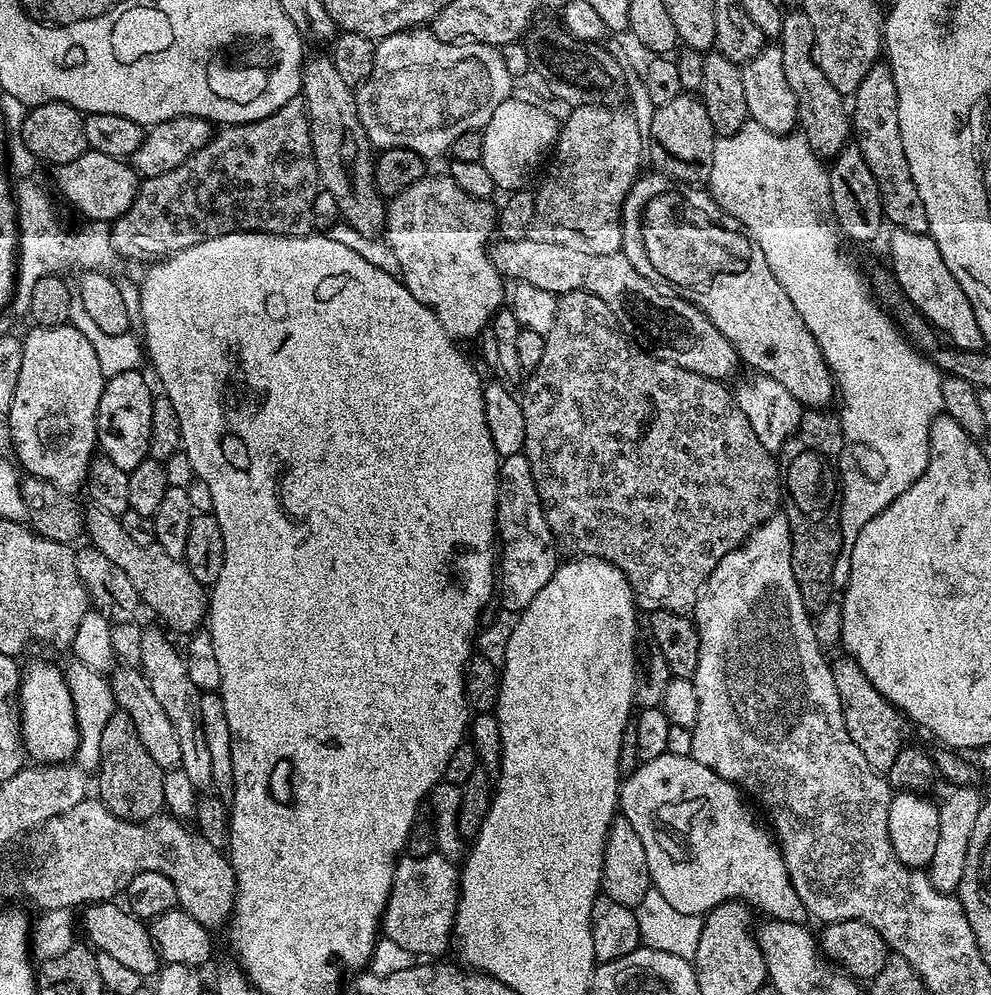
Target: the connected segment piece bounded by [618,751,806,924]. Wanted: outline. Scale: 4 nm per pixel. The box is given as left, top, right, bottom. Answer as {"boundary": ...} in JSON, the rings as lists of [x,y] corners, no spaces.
{"boundary":[[[666,751],[658,758],[637,763],[633,772],[629,776],[623,777],[618,808],[622,813],[623,819],[630,822],[634,834],[638,834],[638,838],[642,838],[642,850],[646,850],[646,866],[652,875],[651,887],[660,891],[662,898],[666,898],[666,901],[670,902],[671,906],[674,906],[679,914],[703,917],[711,912],[713,908],[718,907],[720,904],[725,904],[728,900],[738,900],[751,906],[757,913],[765,912],[763,915],[773,920],[785,920],[795,924],[804,924],[806,913],[802,902],[798,898],[798,894],[794,890],[794,886],[790,882],[790,874],[786,870],[786,862],[780,854],[779,843],[777,843],[773,833],[765,825],[764,829],[756,821],[756,816],[748,809],[747,803],[749,804],[749,801],[742,795],[741,789],[737,788],[735,784],[731,784],[726,778],[714,774],[714,770],[702,766],[702,762],[692,759],[691,756],[679,756]]]}

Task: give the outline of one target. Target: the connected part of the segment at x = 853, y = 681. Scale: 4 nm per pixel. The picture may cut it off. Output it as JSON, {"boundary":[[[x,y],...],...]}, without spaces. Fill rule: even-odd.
{"boundary":[[[841,655],[841,660],[831,661],[834,686],[838,690],[838,698],[842,706],[842,718],[846,722],[846,734],[854,738],[854,746],[862,750],[866,762],[877,772],[887,773],[890,766],[894,766],[894,758],[898,758],[901,748],[905,747],[904,724],[906,717],[904,713],[895,708],[891,702],[866,678],[864,671],[854,662],[851,656]]]}

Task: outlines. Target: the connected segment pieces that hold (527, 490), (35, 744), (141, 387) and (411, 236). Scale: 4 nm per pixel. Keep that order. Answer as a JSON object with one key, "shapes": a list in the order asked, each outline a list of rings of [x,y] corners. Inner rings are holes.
{"shapes":[[[[523,452],[503,457],[500,462],[498,478],[498,502],[496,503],[496,534],[498,537],[498,600],[500,608],[506,612],[521,613],[538,593],[542,586],[550,582],[558,567],[558,545],[550,526],[546,522],[546,514],[542,510],[542,502],[538,498],[538,490],[534,486],[534,470],[530,470],[530,462]]],[[[40,660],[29,668],[23,669],[20,677],[20,691],[18,693],[18,719],[20,721],[20,738],[24,741],[24,750],[29,757],[32,756],[37,765],[62,764],[71,761],[76,755],[78,746],[78,726],[74,714],[74,702],[68,689],[65,673],[60,672],[52,664]]],[[[140,370],[114,374],[104,381],[96,415],[96,443],[102,455],[126,473],[132,472],[138,462],[149,459],[153,395],[154,389]]],[[[425,174],[418,182],[414,182],[414,186],[406,186],[406,190],[402,190],[402,194],[391,197],[386,204],[384,232],[386,233],[386,241],[390,250],[392,250],[395,257],[398,258],[398,266],[400,267],[399,279],[404,281],[405,286],[410,290],[410,294],[414,294],[414,298],[418,298],[418,302],[422,302],[427,308],[434,310],[438,322],[442,322],[442,326],[447,330],[449,336],[460,342],[474,339],[483,328],[485,331],[485,329],[491,325],[497,312],[505,307],[506,304],[506,288],[504,292],[506,280],[494,266],[494,262],[490,255],[490,241],[493,239],[494,233],[498,228],[498,212],[494,207],[494,204],[492,208],[492,202],[493,201],[488,198],[466,194],[466,190],[462,190],[462,186],[458,186],[452,181],[451,175],[444,174],[444,176],[432,176],[432,174]]]]}

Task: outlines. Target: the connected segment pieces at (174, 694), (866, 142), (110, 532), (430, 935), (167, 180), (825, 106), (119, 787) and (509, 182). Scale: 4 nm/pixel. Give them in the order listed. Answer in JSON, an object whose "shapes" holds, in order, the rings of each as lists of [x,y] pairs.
{"shapes":[[[[148,628],[140,636],[140,661],[138,667],[148,680],[150,690],[154,690],[154,698],[166,710],[170,722],[174,726],[174,734],[178,734],[178,746],[182,749],[180,769],[194,782],[197,790],[212,788],[212,769],[210,767],[210,750],[206,750],[206,742],[200,729],[198,702],[200,691],[190,682],[188,677],[188,661],[183,655],[176,653],[171,642],[156,628]]],[[[860,116],[860,128],[855,130],[854,136],[856,146],[862,150],[866,164],[878,182],[885,221],[895,228],[913,230],[915,233],[927,232],[929,223],[926,221],[926,206],[909,172],[899,121],[880,120],[880,116],[876,116],[876,120],[864,120],[864,116]]],[[[89,507],[86,512],[86,536],[91,547],[102,550],[114,566],[119,566],[130,578],[134,590],[138,590],[140,599],[145,609],[149,608],[156,616],[161,616],[176,632],[191,634],[205,623],[208,614],[209,593],[205,585],[190,574],[190,570],[184,565],[183,560],[170,558],[156,544],[150,546],[138,546],[122,530],[122,522],[119,516],[111,516],[105,510]]],[[[439,852],[428,856],[401,855],[396,862],[392,889],[384,907],[383,939],[397,943],[416,958],[440,958],[454,940],[456,900],[460,896],[457,865]]],[[[297,98],[286,102],[286,106],[274,110],[274,114],[270,114],[261,120],[255,120],[249,124],[229,124],[221,127],[212,139],[206,142],[206,146],[202,146],[202,150],[198,150],[193,156],[186,158],[186,162],[182,162],[182,166],[170,170],[170,174],[147,177],[136,192],[130,210],[126,210],[126,214],[122,214],[117,220],[111,221],[110,248],[113,253],[116,251],[118,255],[125,256],[128,260],[137,256],[140,260],[155,262],[163,260],[165,256],[172,256],[176,252],[186,250],[203,240],[231,232],[269,232],[278,236],[306,236],[313,231],[312,207],[316,204],[316,192],[319,193],[320,191],[320,175],[318,174],[318,166],[314,162],[314,150],[310,142],[310,122],[303,99]]],[[[788,10],[783,15],[778,46],[782,50],[782,70],[786,70],[786,82],[790,82],[790,90],[794,90],[798,102],[799,131],[816,156],[834,158],[849,147],[853,135],[849,105],[846,97],[830,86],[830,78],[822,74],[820,63],[816,61],[816,39],[810,18],[802,10]]],[[[119,710],[113,712],[102,734],[98,799],[118,818],[137,822],[149,820],[165,811],[162,798],[164,774],[165,769],[160,768],[158,762],[150,758],[146,746],[142,746],[142,738],[138,738],[138,730],[130,716]]],[[[518,96],[509,97],[502,102],[483,131],[483,158],[481,163],[486,167],[486,172],[495,189],[506,190],[505,192],[521,191],[524,182],[533,174],[534,170],[549,157],[555,147],[559,136],[559,119],[557,120],[542,107],[532,104],[526,100],[518,99]]]]}

